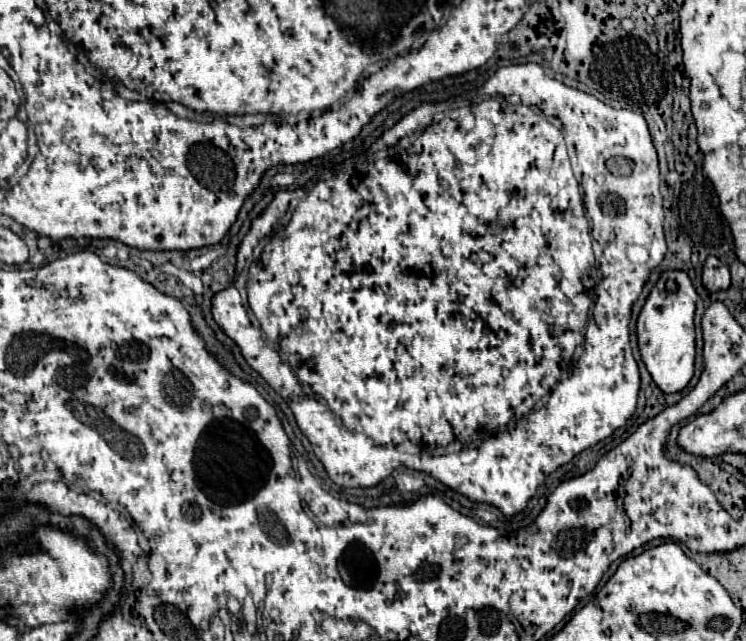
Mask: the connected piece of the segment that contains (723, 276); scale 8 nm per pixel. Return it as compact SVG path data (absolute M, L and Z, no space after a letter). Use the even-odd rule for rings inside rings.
M710 255L704 263L702 282L710 291L720 291L730 287L730 271L724 263L720 263L714 255Z

